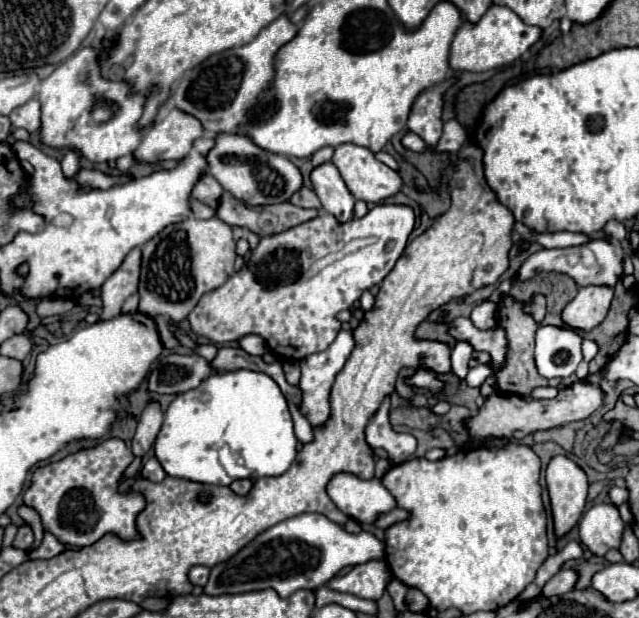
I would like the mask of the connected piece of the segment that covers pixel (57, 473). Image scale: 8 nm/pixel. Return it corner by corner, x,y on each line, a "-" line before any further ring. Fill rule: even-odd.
107,438
95,448
85,448
59,462
39,466
31,476
31,486
25,490
23,502
39,512
45,530
55,534
65,546
89,546
107,532
113,532
125,540
139,538
135,518
145,508
145,500
135,492
117,496
119,478
131,460
133,454
123,440
-
81,490
87,494
75,494

